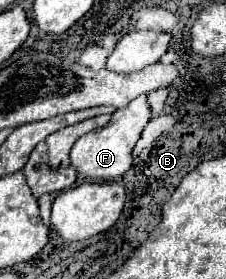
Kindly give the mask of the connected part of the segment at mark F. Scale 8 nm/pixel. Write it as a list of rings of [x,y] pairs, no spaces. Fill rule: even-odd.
[[[146,95],[136,97],[134,101],[130,101],[128,107],[116,111],[106,127],[90,131],[74,143],[70,151],[70,161],[72,161],[70,165],[78,171],[80,177],[86,177],[92,181],[120,179],[132,165],[132,149],[140,139],[140,133],[144,131],[148,121],[150,121],[150,109],[146,103]]]

